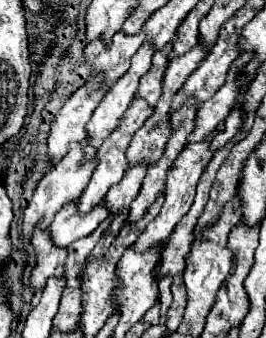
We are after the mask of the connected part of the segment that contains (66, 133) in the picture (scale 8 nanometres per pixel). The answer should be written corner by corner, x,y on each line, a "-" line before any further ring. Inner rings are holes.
94,75
56,113
46,139
46,157
50,165
56,165
66,155
72,141
82,141
86,137
84,125
90,121
104,91
106,87
102,87
102,75

